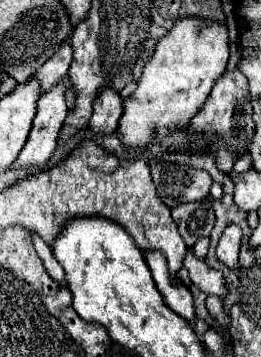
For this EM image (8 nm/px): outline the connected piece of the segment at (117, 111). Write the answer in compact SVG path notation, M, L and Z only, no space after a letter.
M104 89L94 99L94 115L90 119L90 129L94 133L114 133L122 117L122 99L118 91Z

